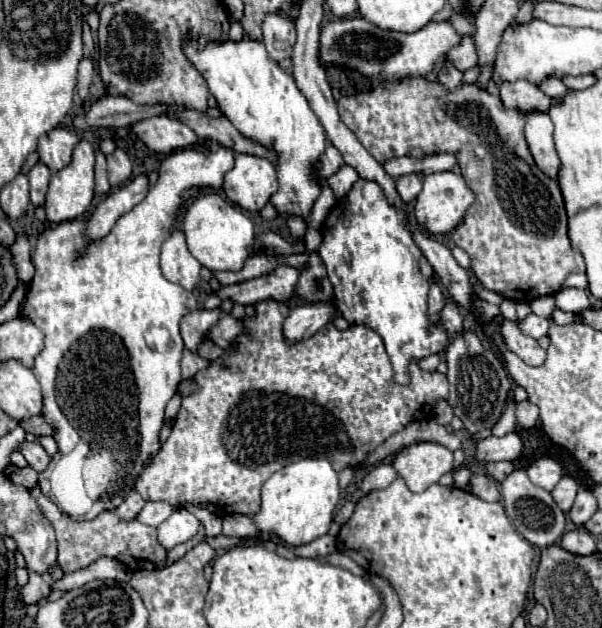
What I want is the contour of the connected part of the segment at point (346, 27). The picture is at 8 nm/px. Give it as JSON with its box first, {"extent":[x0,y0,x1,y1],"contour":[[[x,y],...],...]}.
{"extent":[320,17,460,83],"contour":[[[362,17],[330,21],[320,35],[320,61],[322,65],[344,65],[370,75],[374,83],[384,79],[402,79],[408,75],[428,75],[434,61],[458,45],[460,35],[448,21],[428,23],[416,33],[392,33],[368,23]]]}

